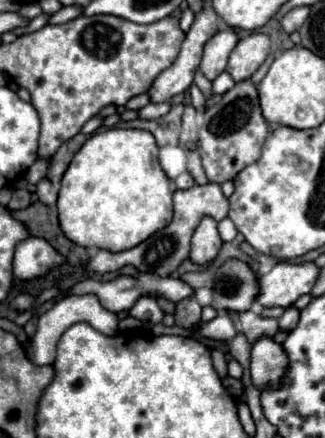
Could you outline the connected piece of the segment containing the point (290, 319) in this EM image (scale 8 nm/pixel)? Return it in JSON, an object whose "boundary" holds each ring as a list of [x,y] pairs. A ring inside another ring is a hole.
{"boundary":[[[296,306],[286,308],[284,314],[282,314],[282,318],[280,318],[280,330],[288,330],[290,332],[292,328],[296,328],[298,318],[300,318],[300,310]]]}

